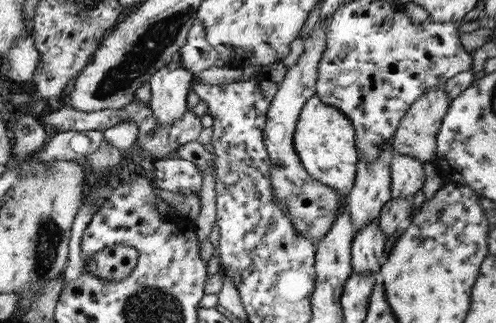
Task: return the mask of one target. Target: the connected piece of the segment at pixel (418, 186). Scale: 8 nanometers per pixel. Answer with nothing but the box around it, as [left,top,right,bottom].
[392,154,424,199]

